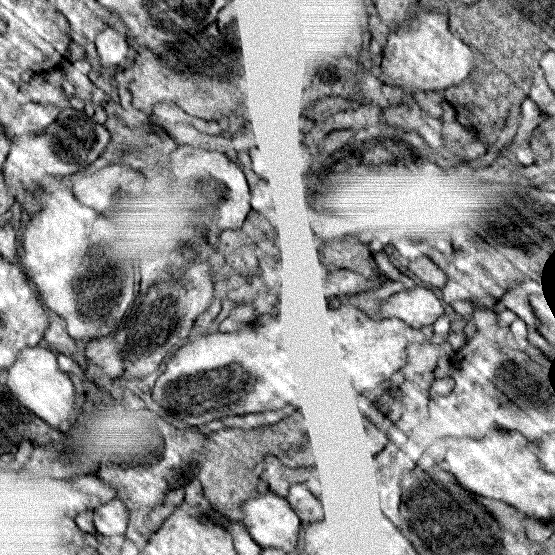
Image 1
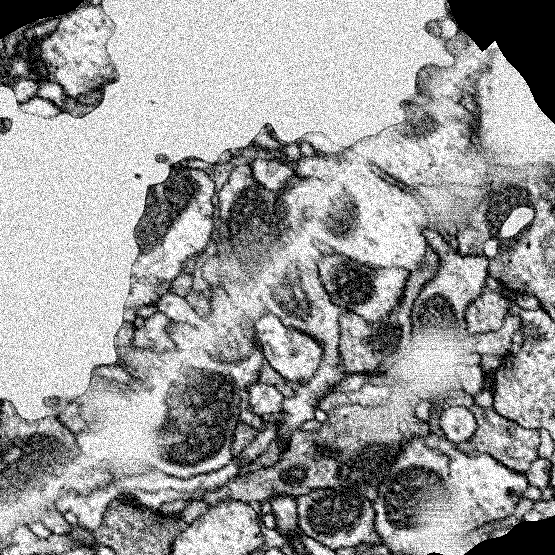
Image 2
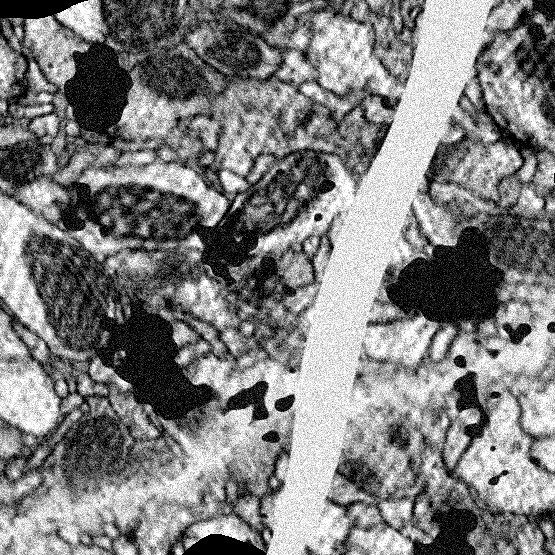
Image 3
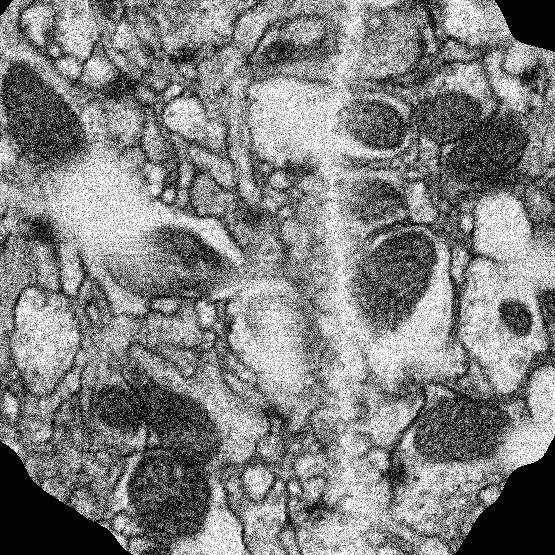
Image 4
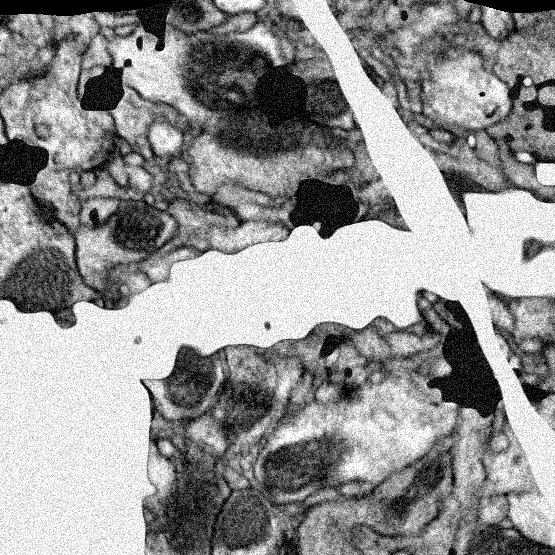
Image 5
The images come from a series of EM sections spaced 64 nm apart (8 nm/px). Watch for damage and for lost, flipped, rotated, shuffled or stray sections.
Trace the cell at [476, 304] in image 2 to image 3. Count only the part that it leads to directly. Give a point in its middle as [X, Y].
[1, 138]

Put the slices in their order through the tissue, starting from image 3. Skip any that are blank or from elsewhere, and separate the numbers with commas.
3, 4, 5, 1, 2

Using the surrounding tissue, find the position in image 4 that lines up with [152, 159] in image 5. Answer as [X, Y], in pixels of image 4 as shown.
[280, 477]

